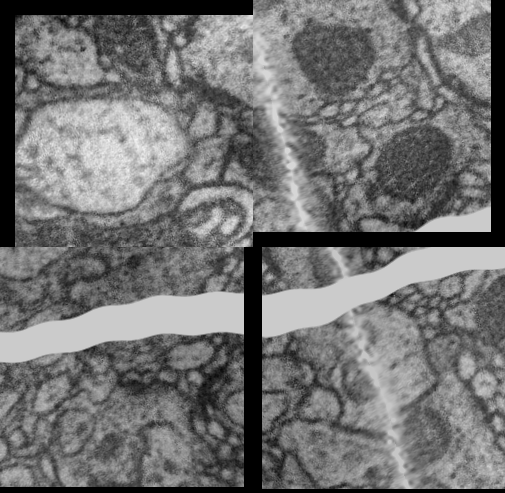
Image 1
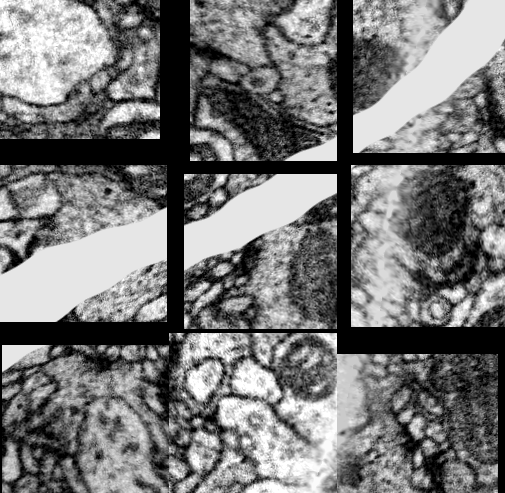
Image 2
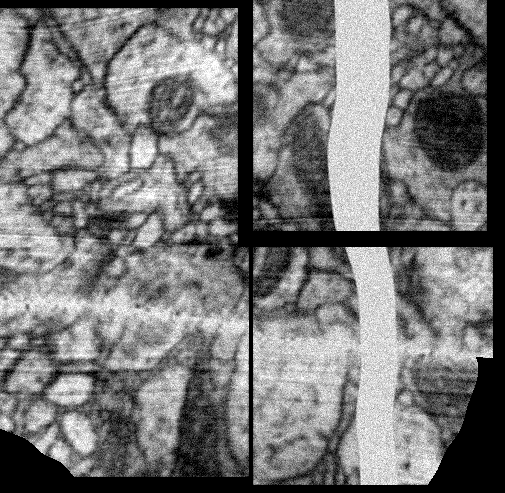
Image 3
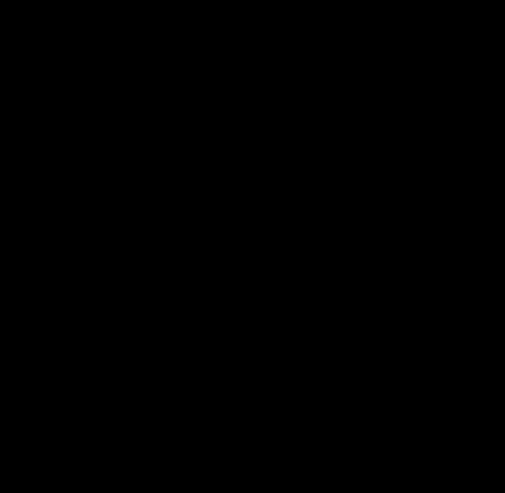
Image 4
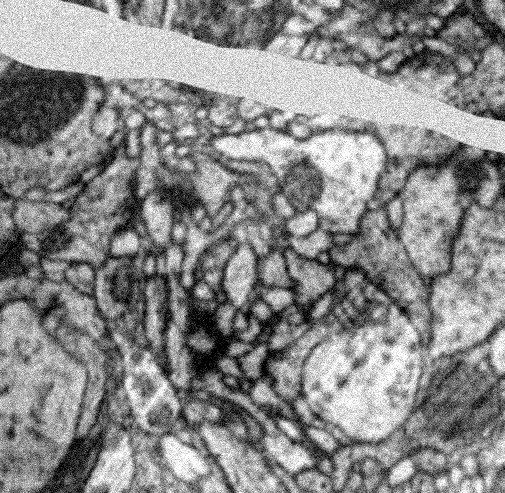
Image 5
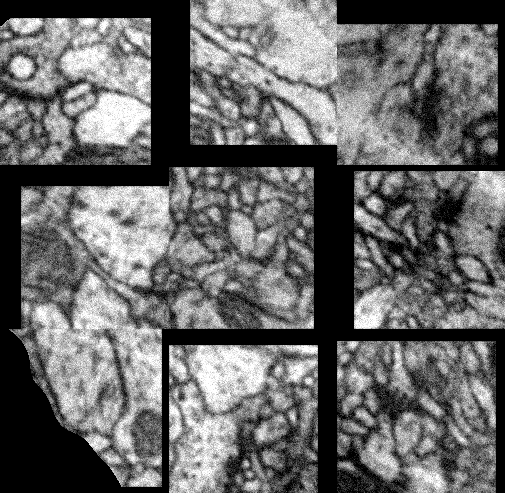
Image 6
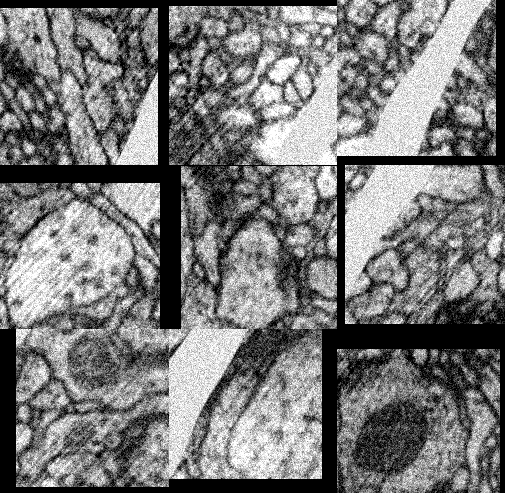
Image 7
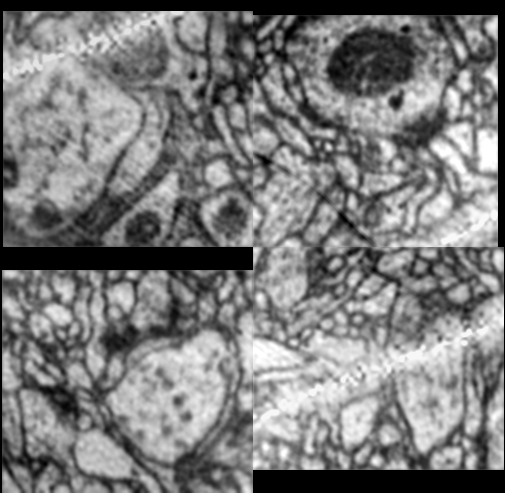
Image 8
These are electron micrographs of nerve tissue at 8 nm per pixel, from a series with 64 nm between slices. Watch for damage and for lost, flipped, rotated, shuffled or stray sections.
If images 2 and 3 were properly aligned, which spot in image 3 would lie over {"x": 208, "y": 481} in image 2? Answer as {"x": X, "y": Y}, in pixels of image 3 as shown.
{"x": 44, "y": 169}

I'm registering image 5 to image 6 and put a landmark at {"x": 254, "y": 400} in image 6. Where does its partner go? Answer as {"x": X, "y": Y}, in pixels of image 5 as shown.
{"x": 342, "y": 125}

